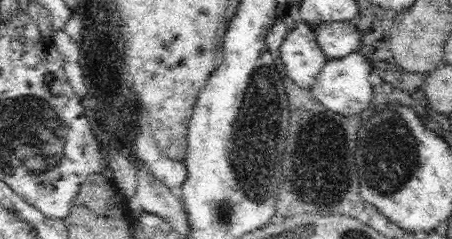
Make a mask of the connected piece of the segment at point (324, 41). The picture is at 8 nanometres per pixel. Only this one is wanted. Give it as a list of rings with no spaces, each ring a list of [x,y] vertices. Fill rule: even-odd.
[[[360,21],[325,22],[314,27],[317,43],[331,59],[346,58],[349,54],[359,53],[361,50],[361,24]]]

